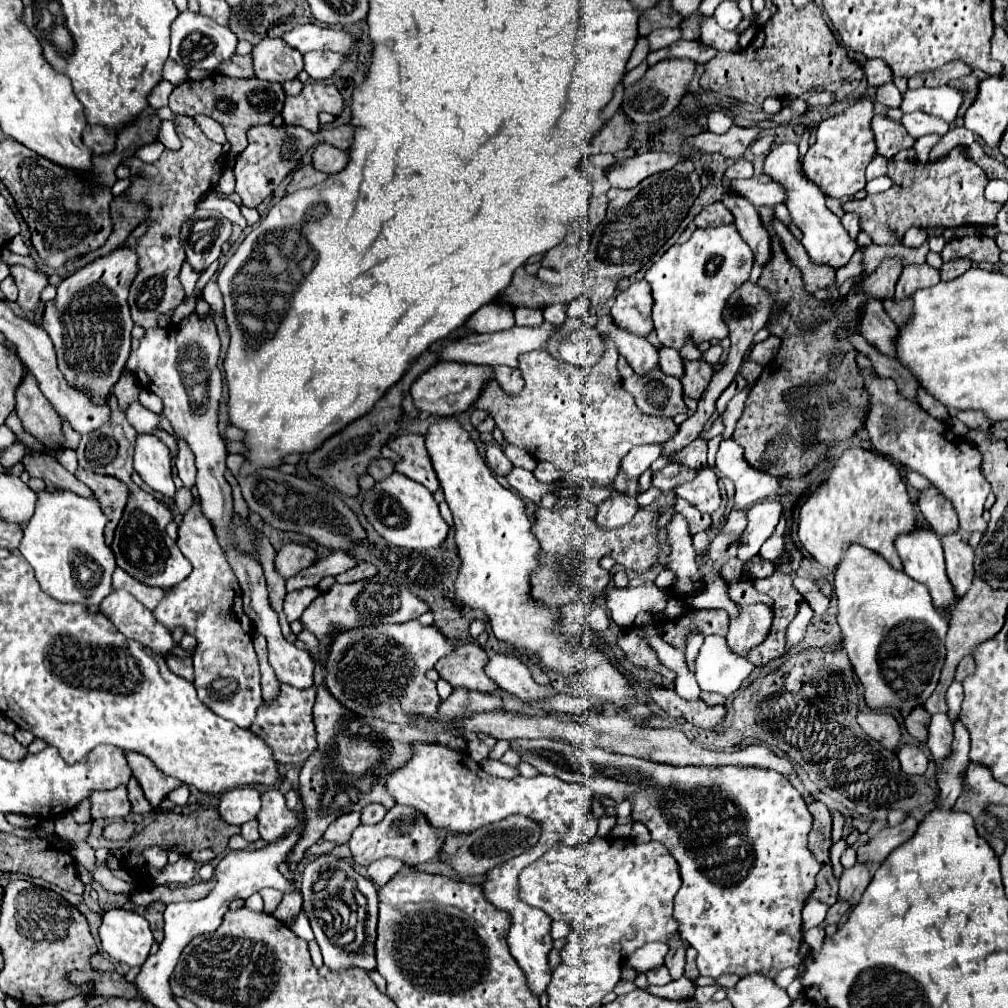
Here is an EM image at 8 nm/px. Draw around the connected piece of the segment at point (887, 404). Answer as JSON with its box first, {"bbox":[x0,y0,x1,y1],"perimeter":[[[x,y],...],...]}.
{"bbox":[863,372,991,534],"perimeter":[[[863,372],[865,378],[865,388],[871,394],[871,410],[865,422],[865,428],[871,436],[871,442],[875,446],[877,452],[881,452],[883,456],[907,466],[909,470],[919,472],[921,476],[925,476],[935,488],[939,488],[947,500],[951,500],[957,516],[959,516],[959,528],[965,532],[981,532],[985,534],[987,530],[987,522],[983,520],[983,504],[991,492],[989,482],[985,480],[985,476],[981,474],[981,454],[977,448],[973,448],[965,438],[955,438],[955,434],[951,432],[951,428],[945,422],[935,420],[933,416],[929,416],[917,402],[905,398],[903,394],[899,394],[895,380],[885,380],[879,376],[871,376],[867,372]]]}

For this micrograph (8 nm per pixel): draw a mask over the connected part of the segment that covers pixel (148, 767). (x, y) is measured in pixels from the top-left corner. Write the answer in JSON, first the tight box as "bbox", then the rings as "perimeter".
{"bbox":[127,754,183,808],"perimeter":[[[127,754],[127,762],[133,770],[133,776],[141,784],[145,798],[153,808],[157,808],[167,798],[169,792],[173,792],[183,784],[177,778],[169,778],[167,774],[161,774],[161,770],[157,770],[157,766],[153,766],[153,762],[149,762],[149,758],[141,754]]]}

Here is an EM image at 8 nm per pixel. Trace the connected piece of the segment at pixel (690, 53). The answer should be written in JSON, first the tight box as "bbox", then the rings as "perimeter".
{"bbox":[647,40,717,66],"perimeter":[[[679,40],[669,48],[649,52],[647,64],[655,66],[659,60],[665,60],[665,58],[689,58],[693,62],[709,62],[715,54],[717,50],[711,46],[705,46],[701,40]]]}

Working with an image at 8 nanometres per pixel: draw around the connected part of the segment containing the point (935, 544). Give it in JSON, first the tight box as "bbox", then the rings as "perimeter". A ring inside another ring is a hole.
{"bbox":[895,528,957,614],"perimeter":[[[917,528],[917,530],[913,530],[913,534],[901,534],[895,540],[895,546],[897,546],[897,552],[903,560],[905,574],[929,588],[929,594],[933,598],[933,606],[937,608],[937,612],[945,614],[949,608],[953,608],[957,604],[957,594],[953,590],[947,574],[945,574],[945,558],[943,558],[939,536],[933,534],[931,530]]]}

